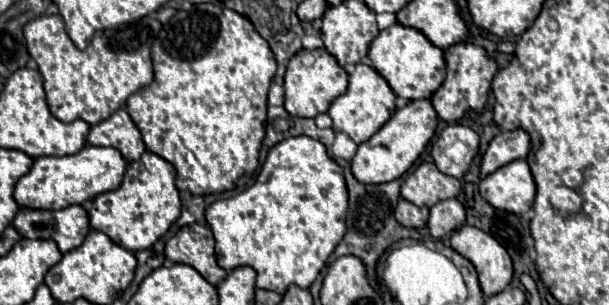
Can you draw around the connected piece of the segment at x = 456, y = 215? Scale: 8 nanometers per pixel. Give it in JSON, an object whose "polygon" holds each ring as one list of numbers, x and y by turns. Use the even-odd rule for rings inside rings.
{"polygon":[[446,199,436,203,430,209,430,219,428,219,428,229,432,237,440,239,444,235,450,235,454,229,462,227,466,221,466,209,458,199]]}

